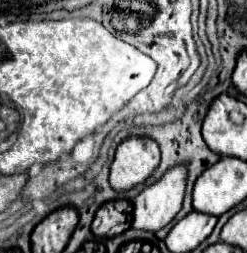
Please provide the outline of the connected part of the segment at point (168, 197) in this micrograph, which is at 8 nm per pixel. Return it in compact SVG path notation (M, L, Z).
M175 166L171 168L171 172L165 172L161 180L147 186L133 200L131 228L157 232L163 226L167 226L181 210L185 180L187 180L187 168Z

